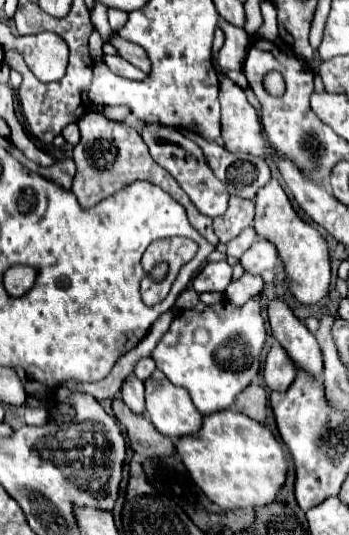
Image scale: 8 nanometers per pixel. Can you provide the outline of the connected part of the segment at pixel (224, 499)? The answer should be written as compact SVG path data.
M235 409L207 415L197 435L187 435L177 441L177 453L195 485L225 511L265 507L275 501L287 481L287 459L281 441L263 423Z

